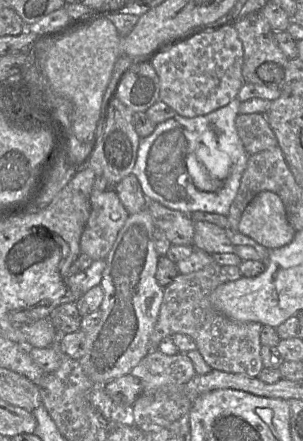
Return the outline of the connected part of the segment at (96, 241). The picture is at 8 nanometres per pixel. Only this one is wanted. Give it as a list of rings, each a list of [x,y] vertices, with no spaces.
[[[93,189],[90,196],[90,203],[90,215],[80,239],[81,253],[88,255],[93,261],[105,260],[129,213],[114,189]]]

